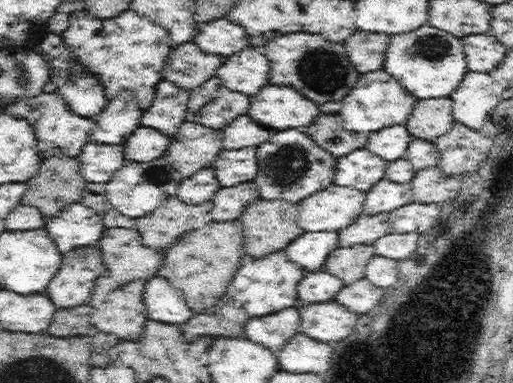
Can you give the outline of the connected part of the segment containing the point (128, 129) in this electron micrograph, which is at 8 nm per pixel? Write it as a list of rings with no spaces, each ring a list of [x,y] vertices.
[[[120,93],[104,111],[95,117],[98,129],[90,137],[92,142],[102,145],[120,145],[140,128],[142,111],[130,93]]]

